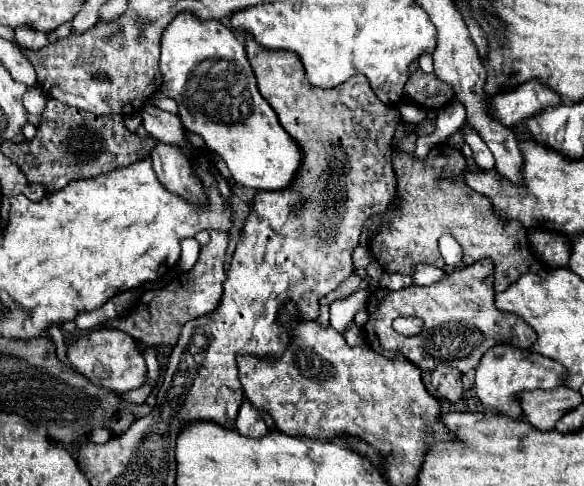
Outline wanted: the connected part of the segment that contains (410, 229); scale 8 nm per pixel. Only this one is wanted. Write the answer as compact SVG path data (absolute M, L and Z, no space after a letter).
M450 144L434 146L424 160L414 160L404 152L394 154L392 164L398 176L400 202L384 220L384 226L390 224L392 228L386 230L382 226L370 240L370 250L382 270L392 274L412 274L418 262L444 268L444 260L438 252L438 238L452 234L462 246L462 260L474 262L478 258L490 258L494 262L494 290L504 292L508 284L516 282L522 274L540 272L544 264L530 252L528 230L520 222L504 222L494 214L490 202L482 194L454 180L462 172L462 162L466 162L464 154Z

